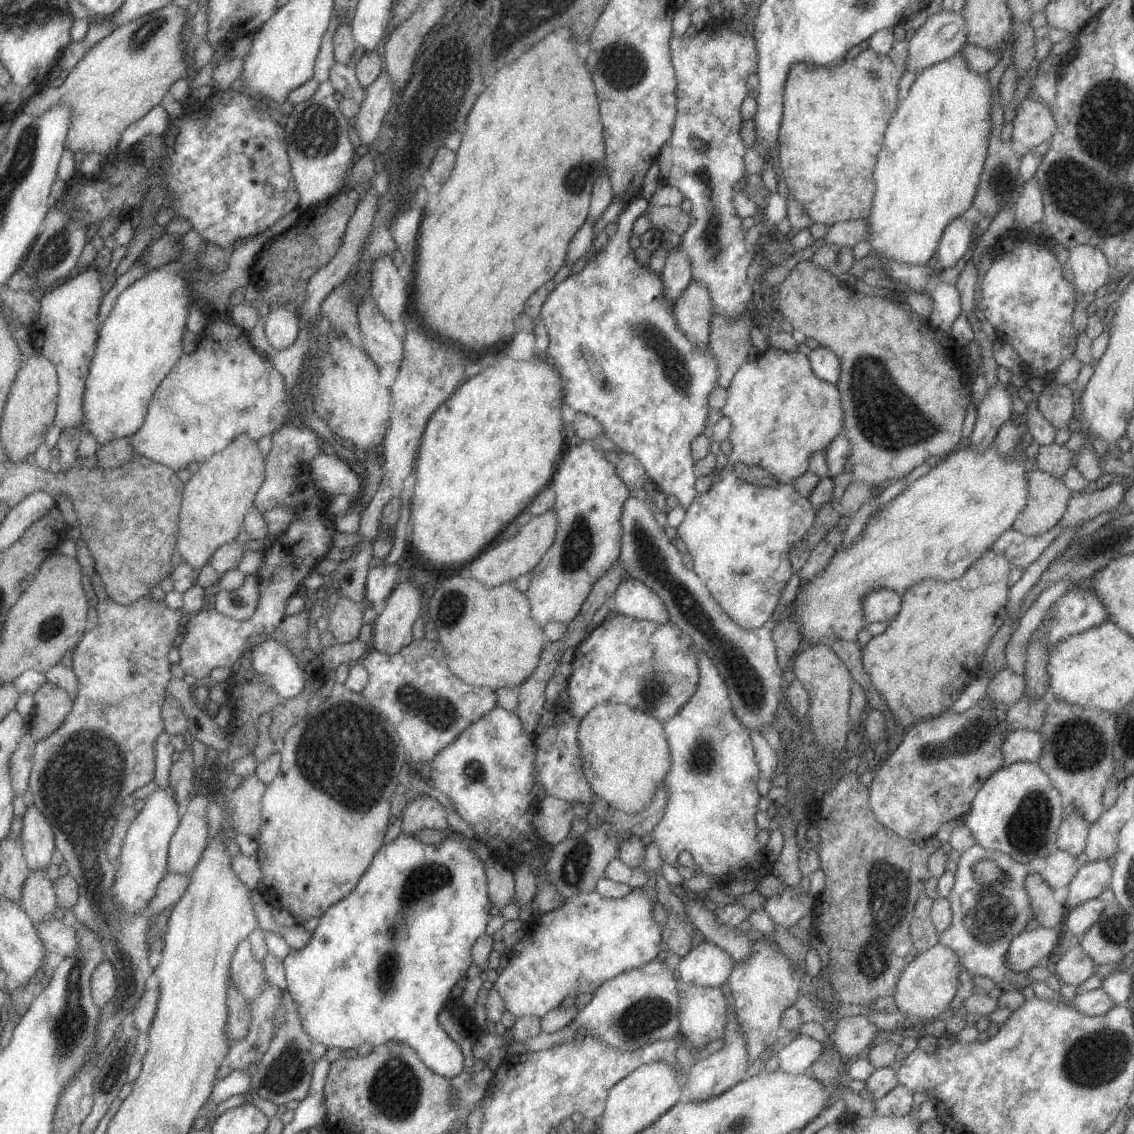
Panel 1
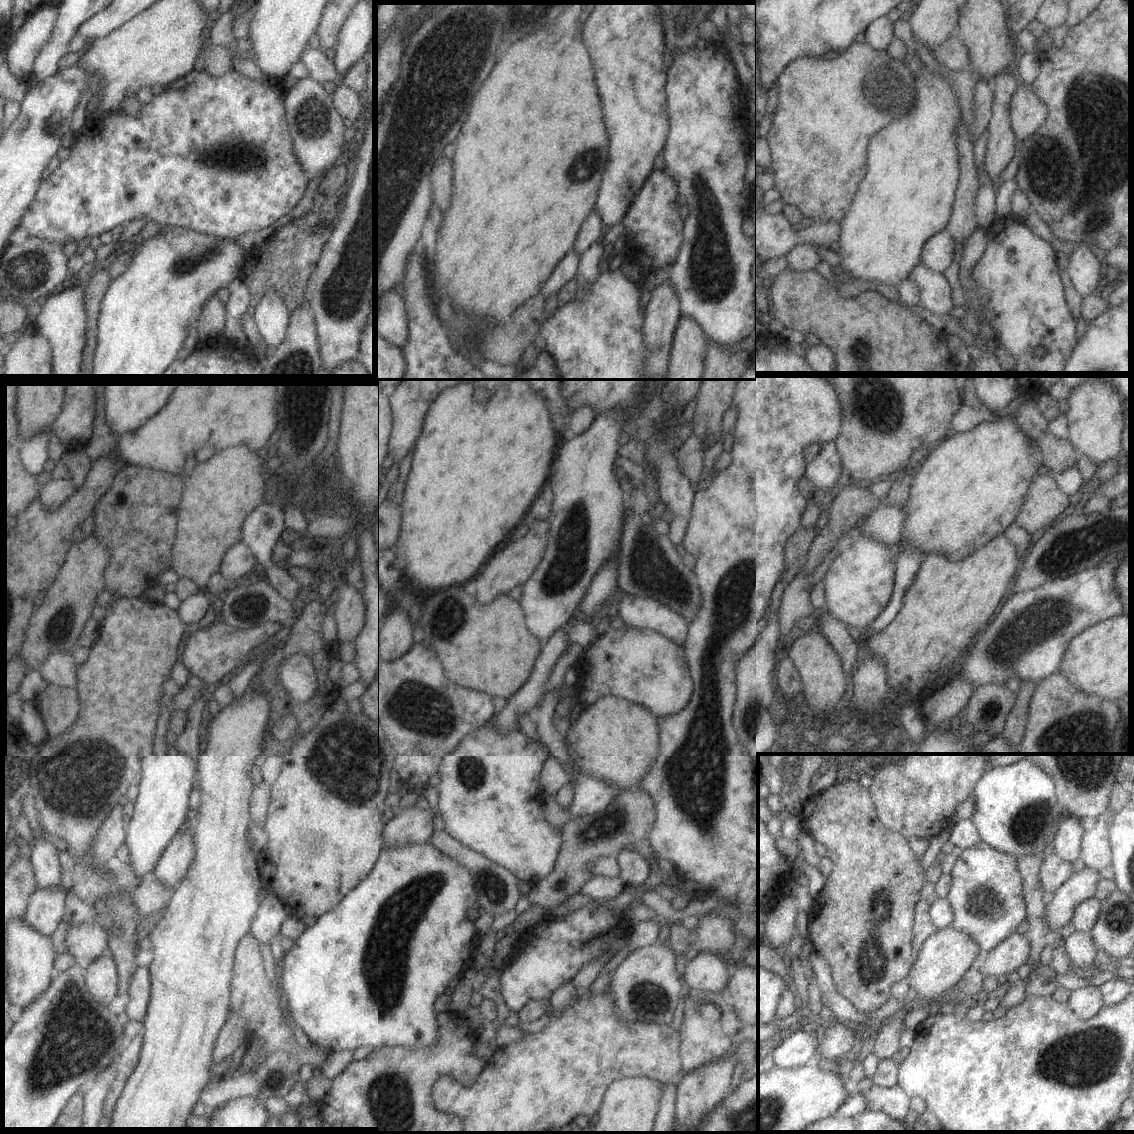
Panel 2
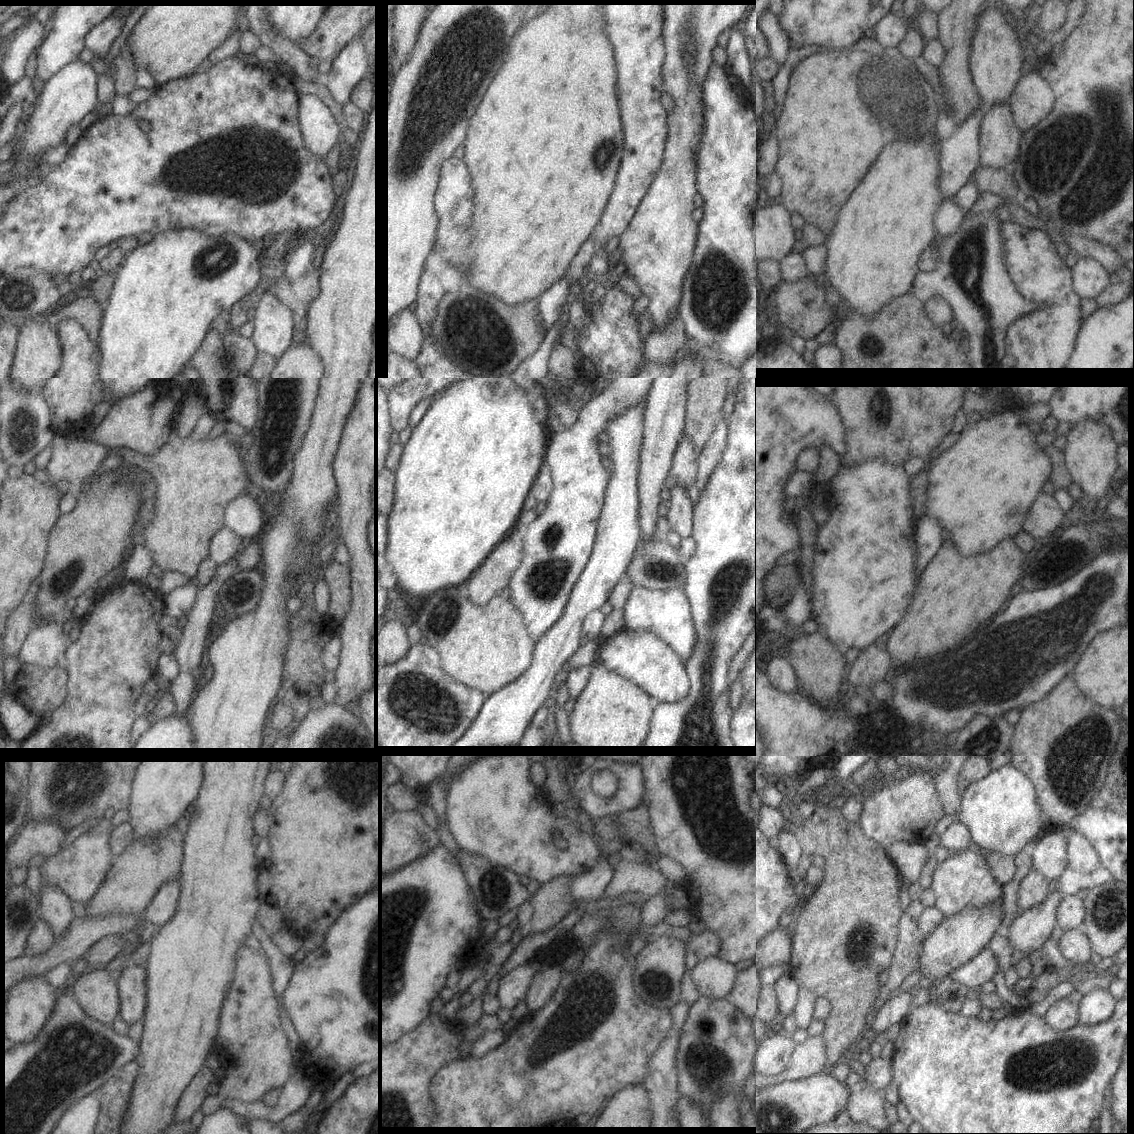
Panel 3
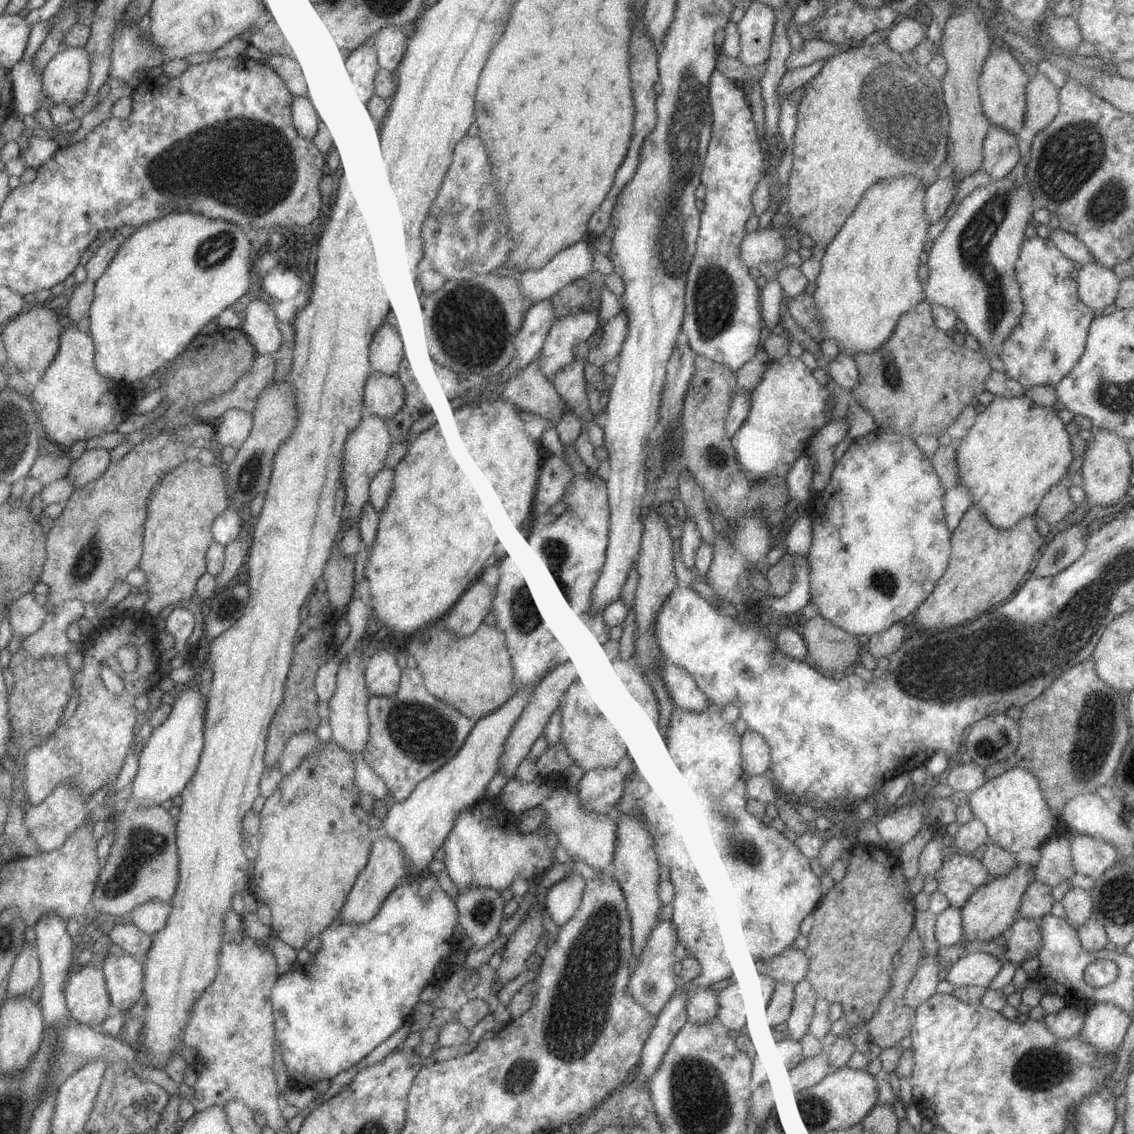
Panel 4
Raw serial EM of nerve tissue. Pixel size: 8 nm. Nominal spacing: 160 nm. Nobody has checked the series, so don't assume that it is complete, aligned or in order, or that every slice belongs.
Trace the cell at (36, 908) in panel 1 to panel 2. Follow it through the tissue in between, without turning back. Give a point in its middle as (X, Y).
(46, 910)

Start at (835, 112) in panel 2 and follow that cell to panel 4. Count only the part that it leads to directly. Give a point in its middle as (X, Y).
(868, 117)

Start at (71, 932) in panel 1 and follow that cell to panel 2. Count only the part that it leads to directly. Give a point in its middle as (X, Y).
(90, 940)

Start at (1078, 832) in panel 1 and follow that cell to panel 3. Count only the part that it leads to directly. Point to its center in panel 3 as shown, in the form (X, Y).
(1050, 856)

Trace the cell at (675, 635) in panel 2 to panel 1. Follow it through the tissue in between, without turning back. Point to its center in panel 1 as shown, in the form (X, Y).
(634, 599)

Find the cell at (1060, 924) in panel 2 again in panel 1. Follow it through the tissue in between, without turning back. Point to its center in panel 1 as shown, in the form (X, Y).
(1093, 879)

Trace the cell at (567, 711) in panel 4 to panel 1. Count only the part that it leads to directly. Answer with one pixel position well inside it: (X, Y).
(624, 753)

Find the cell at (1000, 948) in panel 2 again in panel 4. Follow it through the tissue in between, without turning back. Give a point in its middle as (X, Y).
(978, 969)

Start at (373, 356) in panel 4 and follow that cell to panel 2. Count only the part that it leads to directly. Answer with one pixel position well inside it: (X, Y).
(391, 324)

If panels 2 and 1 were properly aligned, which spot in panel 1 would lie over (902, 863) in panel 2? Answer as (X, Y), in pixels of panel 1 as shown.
(899, 867)

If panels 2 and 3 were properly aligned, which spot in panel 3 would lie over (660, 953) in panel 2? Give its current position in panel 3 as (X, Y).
(664, 948)

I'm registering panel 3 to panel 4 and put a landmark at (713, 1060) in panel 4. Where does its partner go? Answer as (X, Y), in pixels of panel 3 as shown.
(725, 1048)

